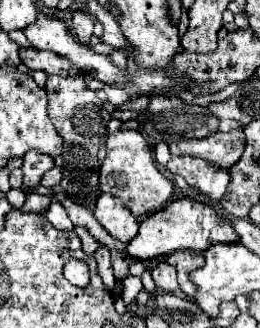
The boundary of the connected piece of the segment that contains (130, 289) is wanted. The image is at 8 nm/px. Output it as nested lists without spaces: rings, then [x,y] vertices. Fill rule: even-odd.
[[[128,275],[123,279],[123,292],[121,294],[125,306],[129,310],[135,302],[136,296],[142,290],[142,282],[139,276]]]

